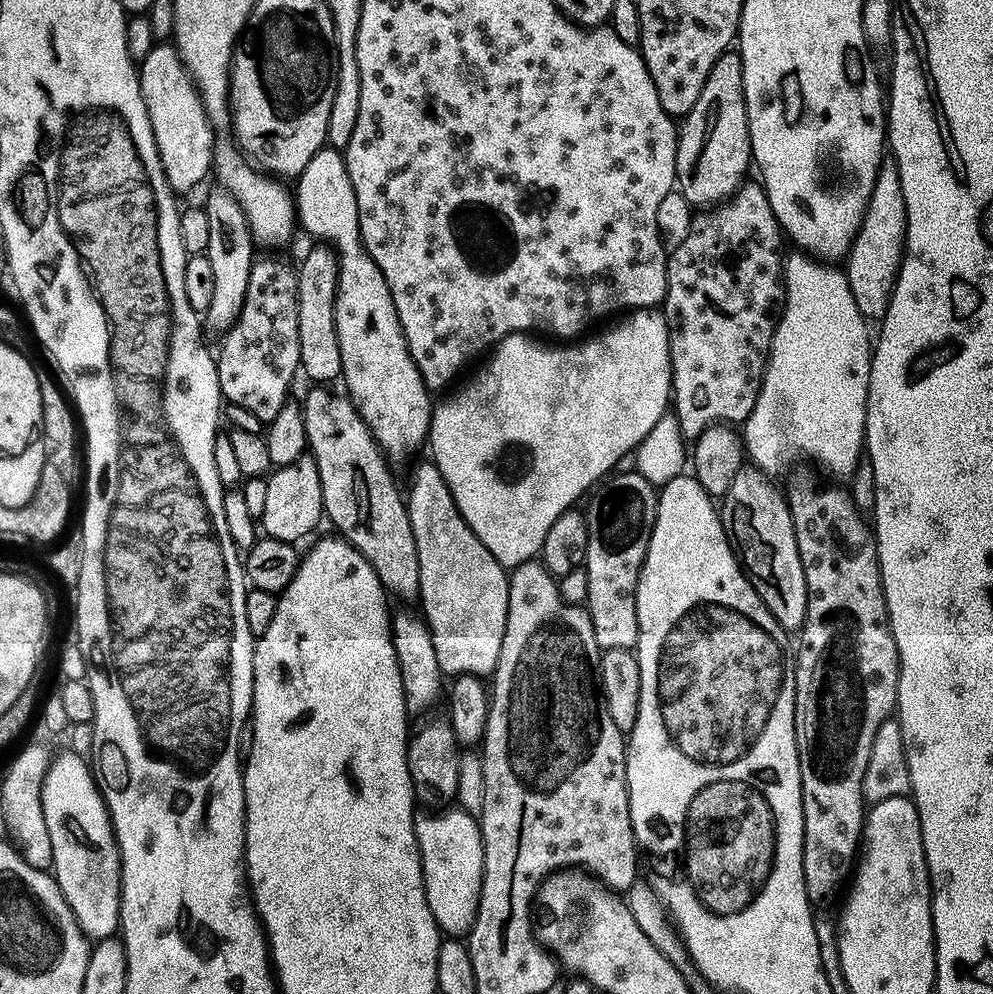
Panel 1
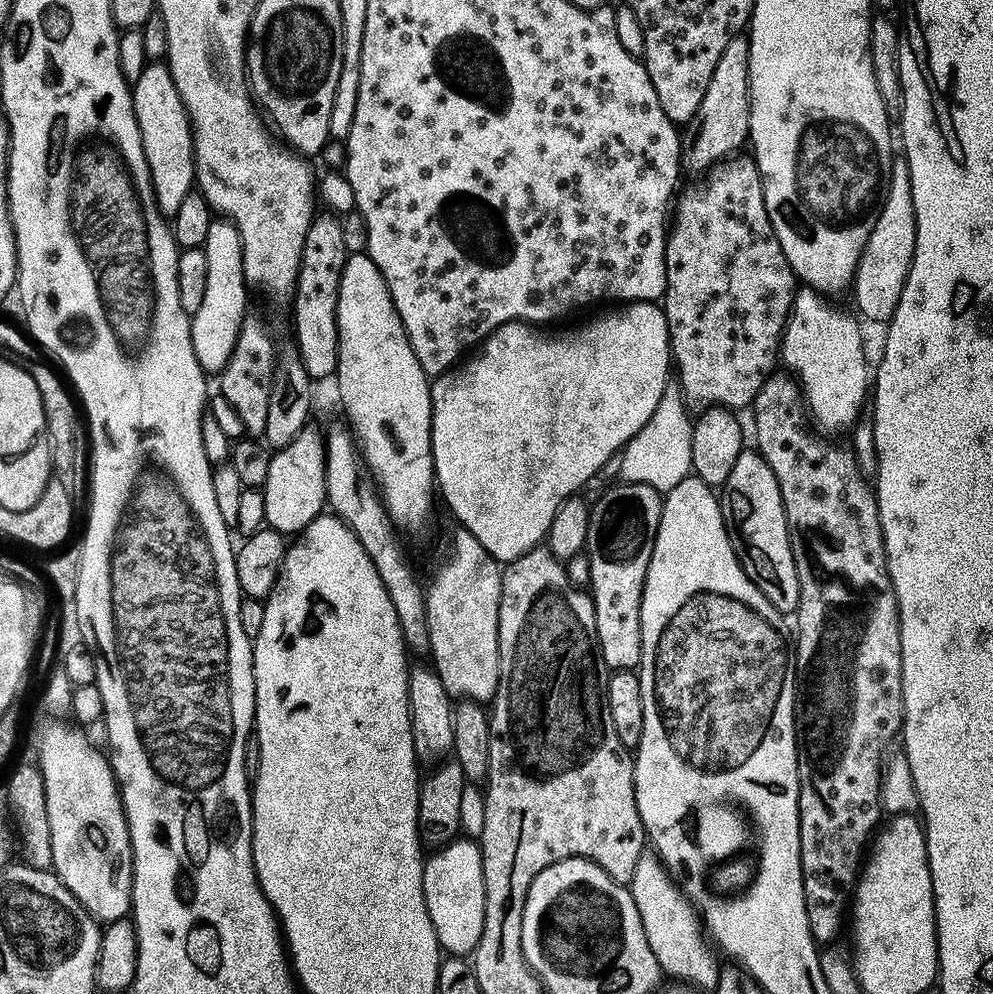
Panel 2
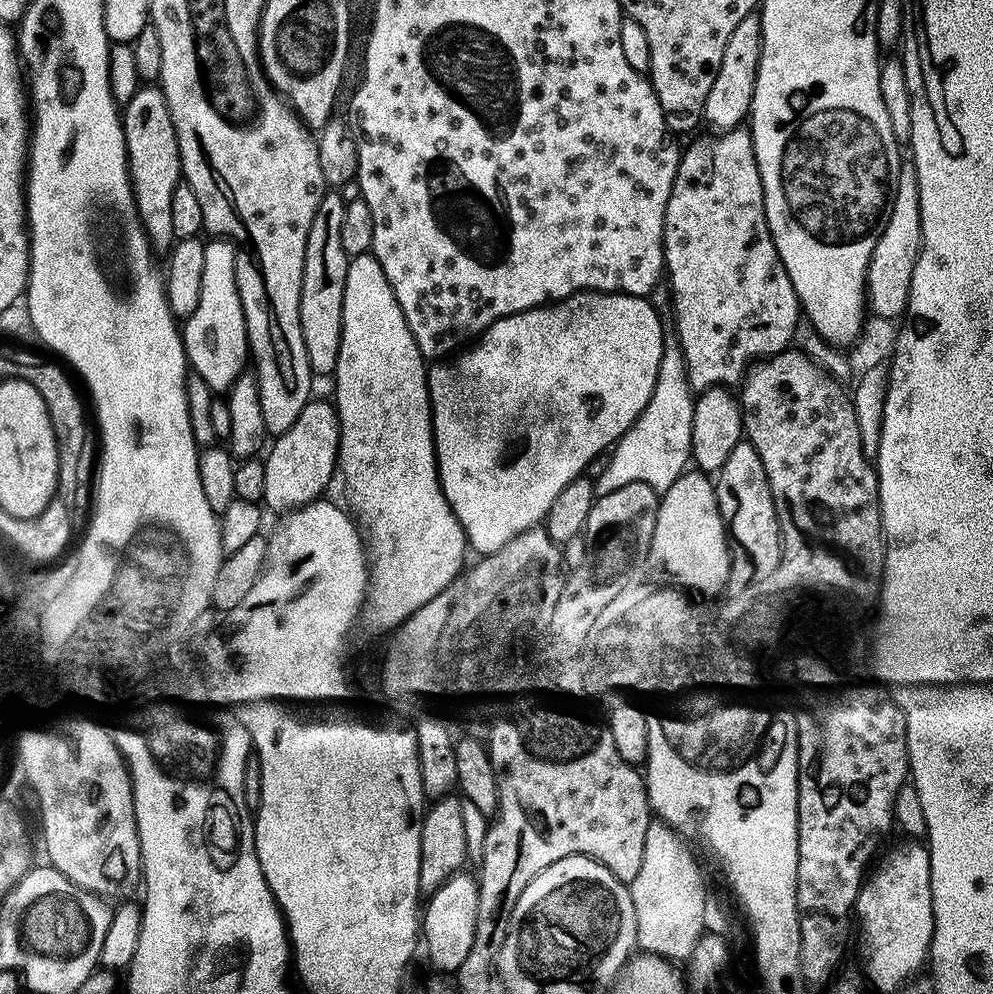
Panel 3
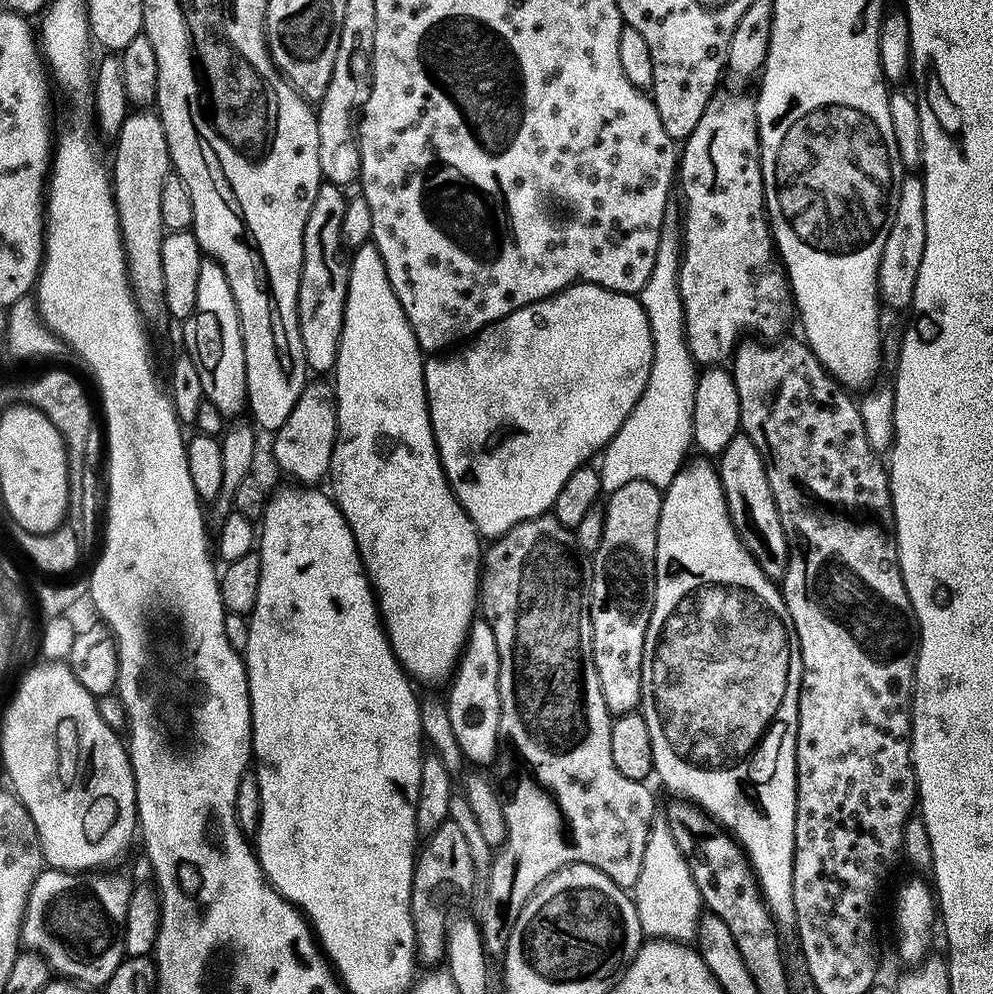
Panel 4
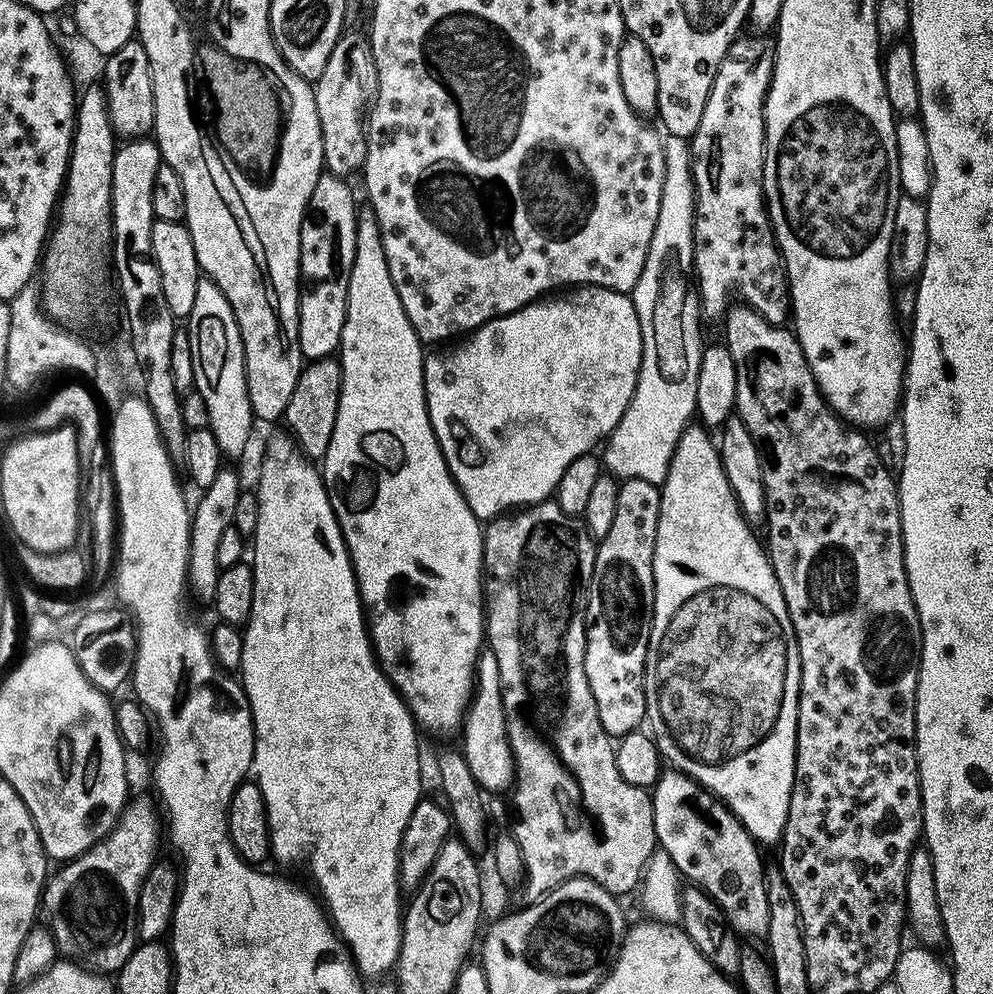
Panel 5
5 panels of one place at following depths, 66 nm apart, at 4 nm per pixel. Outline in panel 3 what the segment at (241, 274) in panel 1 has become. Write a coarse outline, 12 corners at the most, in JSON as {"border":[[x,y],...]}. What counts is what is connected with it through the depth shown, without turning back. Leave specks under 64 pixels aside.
{"border":[[212,238],[184,352],[213,393],[250,360],[237,247]]}

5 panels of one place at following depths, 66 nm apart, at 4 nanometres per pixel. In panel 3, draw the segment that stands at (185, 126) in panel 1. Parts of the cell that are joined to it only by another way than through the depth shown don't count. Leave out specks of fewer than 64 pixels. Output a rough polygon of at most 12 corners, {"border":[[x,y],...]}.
{"border":[[160,87],[123,105],[128,174],[153,249],[171,249],[182,183]]}

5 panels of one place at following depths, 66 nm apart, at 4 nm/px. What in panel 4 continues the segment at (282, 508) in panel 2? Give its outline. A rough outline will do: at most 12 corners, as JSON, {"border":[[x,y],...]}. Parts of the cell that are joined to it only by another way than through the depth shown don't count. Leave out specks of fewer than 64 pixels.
{"border":[[335,387],[302,390],[271,437],[300,486],[328,475],[338,430]]}

